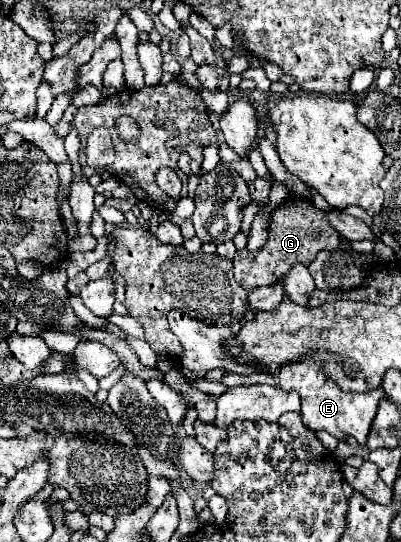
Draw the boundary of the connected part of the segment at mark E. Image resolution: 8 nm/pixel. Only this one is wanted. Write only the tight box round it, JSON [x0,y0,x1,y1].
[278,352,384,446]

